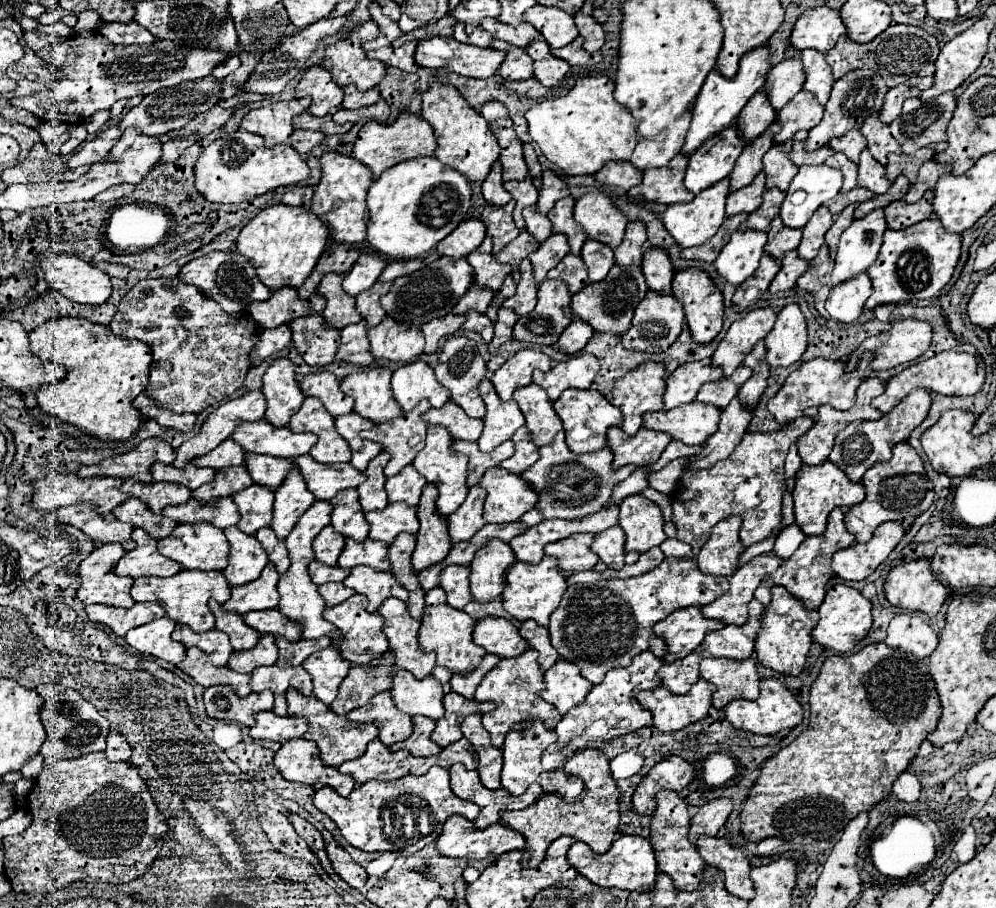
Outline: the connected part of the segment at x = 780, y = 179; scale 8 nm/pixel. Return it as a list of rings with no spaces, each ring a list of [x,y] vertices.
[[[792,139],[780,145],[774,145],[764,155],[764,173],[766,173],[766,187],[778,187],[780,191],[786,191],[794,175],[798,173],[798,167],[790,163],[788,153],[792,149]]]

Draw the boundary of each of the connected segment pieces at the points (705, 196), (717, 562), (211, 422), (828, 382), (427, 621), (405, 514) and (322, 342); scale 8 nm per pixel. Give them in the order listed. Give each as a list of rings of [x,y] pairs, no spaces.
[[[728,177],[722,179],[718,185],[712,185],[712,187],[704,189],[702,193],[698,193],[690,203],[676,203],[664,211],[662,223],[664,223],[666,231],[676,239],[680,249],[704,245],[708,239],[712,239],[716,235],[716,231],[722,227],[722,223],[726,219],[726,213],[724,213],[726,197],[728,197]]]
[[[728,517],[722,519],[714,529],[710,539],[702,545],[700,553],[696,555],[698,569],[708,575],[730,575],[738,569],[738,557],[744,551],[738,539],[740,519]]]
[[[260,391],[246,393],[238,399],[232,399],[224,405],[220,405],[214,413],[208,415],[198,435],[194,435],[190,441],[184,441],[174,459],[174,467],[186,467],[192,463],[192,459],[210,453],[214,447],[218,447],[224,439],[232,435],[232,431],[244,423],[244,421],[260,421],[266,411],[266,399]]]
[[[862,357],[858,367],[852,373],[846,373],[842,361],[828,361],[828,359],[808,361],[802,367],[798,367],[794,373],[788,375],[784,385],[776,393],[776,397],[770,399],[766,407],[774,415],[776,423],[782,423],[782,425],[800,417],[804,413],[804,409],[808,409],[808,407],[820,407],[820,405],[828,403],[828,405],[832,405],[834,409],[840,409],[840,411],[850,409],[854,405],[856,389],[866,377],[868,363],[870,363],[870,357]]]
[[[434,587],[426,593],[426,609],[422,617],[422,627],[418,631],[418,643],[422,651],[436,653],[436,665],[450,669],[456,675],[468,675],[470,671],[474,671],[480,665],[486,651],[474,645],[472,629],[474,629],[472,617],[466,611],[458,611],[450,607],[446,603],[446,593],[440,587]]]
[[[390,503],[384,511],[370,511],[366,513],[366,521],[370,525],[368,539],[392,543],[398,533],[418,533],[418,519],[416,507],[408,507],[404,503]]]
[[[322,315],[298,317],[290,323],[292,343],[298,349],[300,357],[310,367],[324,367],[334,361],[338,349],[338,331],[326,331],[322,327]]]

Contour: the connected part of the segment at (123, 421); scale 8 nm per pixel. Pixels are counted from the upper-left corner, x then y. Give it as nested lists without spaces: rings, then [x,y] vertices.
[[[62,317],[62,319],[46,321],[44,325],[40,325],[38,329],[30,333],[30,351],[42,361],[58,361],[66,367],[64,379],[58,379],[58,383],[50,383],[36,391],[38,407],[44,413],[58,417],[60,421],[100,441],[124,441],[134,435],[134,431],[140,425],[140,413],[134,409],[132,401],[146,389],[150,363],[152,363],[152,351],[146,343],[136,339],[128,341],[128,339],[116,337],[108,327],[94,325],[84,319]]]

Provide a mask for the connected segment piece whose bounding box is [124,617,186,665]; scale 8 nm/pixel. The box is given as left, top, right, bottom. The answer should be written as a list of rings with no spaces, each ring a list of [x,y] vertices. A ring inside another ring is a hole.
[[[162,617],[162,619],[150,621],[132,629],[130,633],[126,633],[124,639],[138,653],[146,653],[146,655],[164,659],[172,665],[178,665],[184,659],[186,649],[182,649],[178,641],[170,639],[174,627],[176,623],[172,619]]]

